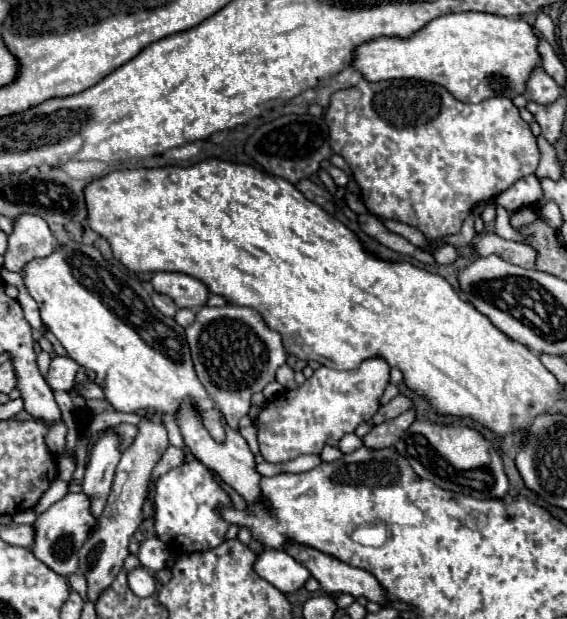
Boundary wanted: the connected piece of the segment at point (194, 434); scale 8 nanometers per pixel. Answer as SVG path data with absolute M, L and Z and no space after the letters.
M186 401L186 403L182 405L182 409L180 409L178 415L176 415L176 421L178 421L178 425L180 425L184 443L190 447L190 451L194 453L194 457L196 457L200 463L204 463L208 469L216 471L232 489L236 489L236 491L244 497L244 501L254 503L254 501L260 501L260 499L262 499L262 493L260 493L260 487L258 487L260 475L254 471L254 465L256 465L254 455L252 455L252 451L250 451L246 439L244 439L238 431L234 431L234 429L230 429L230 427L226 425L226 443L216 443L216 441L208 435L208 431L204 429L200 415L194 411L194 407L192 407L190 401Z

